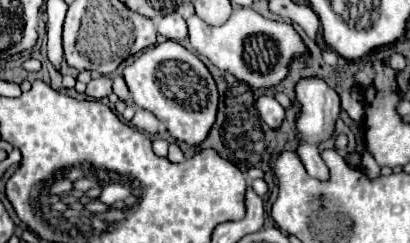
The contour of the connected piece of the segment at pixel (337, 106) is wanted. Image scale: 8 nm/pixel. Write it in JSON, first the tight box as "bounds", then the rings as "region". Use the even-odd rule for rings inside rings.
{"bounds":[295,78,341,182],"region":[[[305,78],[297,84],[295,88],[297,92],[297,104],[299,104],[299,118],[297,118],[297,130],[301,136],[301,144],[299,144],[299,158],[307,170],[307,174],[311,178],[317,178],[321,182],[329,180],[329,168],[327,164],[321,160],[317,144],[331,138],[333,136],[333,128],[335,128],[335,120],[339,118],[341,112],[341,100],[337,96],[337,92],[333,88],[329,88],[323,80],[319,78]]]}

